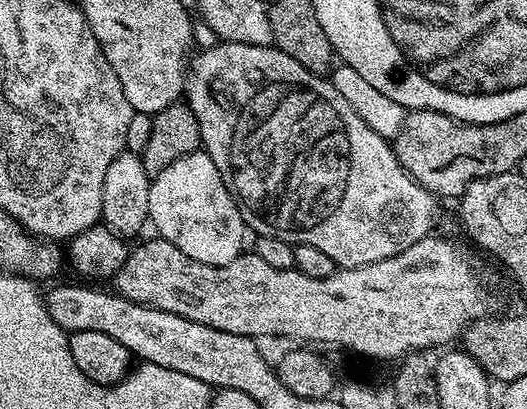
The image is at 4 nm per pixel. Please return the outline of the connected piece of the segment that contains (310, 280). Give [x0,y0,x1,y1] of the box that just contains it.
[115,237,497,361]

